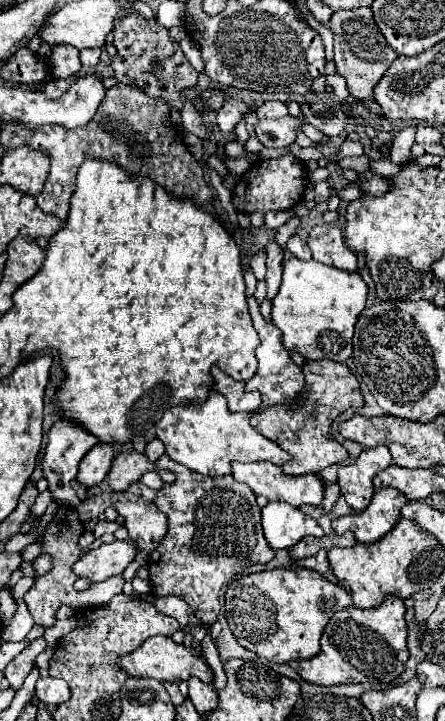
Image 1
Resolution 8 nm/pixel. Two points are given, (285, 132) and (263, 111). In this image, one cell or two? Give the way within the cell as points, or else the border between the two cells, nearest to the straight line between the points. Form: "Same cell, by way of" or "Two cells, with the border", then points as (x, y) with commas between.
Two cells, with the border (260, 121), (264, 119), (276, 120), (279, 118), (284, 118), (288, 115)

